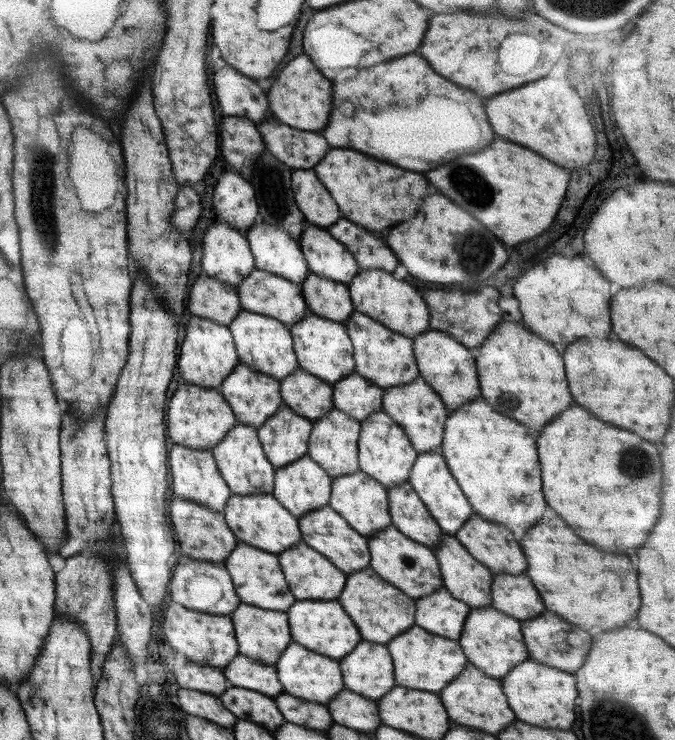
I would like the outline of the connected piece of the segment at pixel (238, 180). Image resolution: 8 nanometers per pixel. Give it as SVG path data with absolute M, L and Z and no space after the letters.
M226 167L217 178L211 204L215 218L244 235L256 221L258 208L249 181Z

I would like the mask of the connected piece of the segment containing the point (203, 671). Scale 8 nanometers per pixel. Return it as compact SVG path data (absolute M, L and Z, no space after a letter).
M190 661L185 662L181 670L175 670L175 680L179 688L205 692L217 697L229 687L221 670L213 670L205 664L195 664Z

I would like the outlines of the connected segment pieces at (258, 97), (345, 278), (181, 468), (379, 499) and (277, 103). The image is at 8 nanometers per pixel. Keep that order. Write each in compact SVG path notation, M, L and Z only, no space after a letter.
M229 66L215 70L212 82L215 100L219 104L221 114L248 118L255 124L265 120L267 100L263 90L255 82L241 76Z
M306 225L298 244L308 272L347 285L360 268L347 249L326 230Z
M172 444L167 461L169 474L171 474L170 496L190 500L203 508L213 510L213 512L223 512L227 499L232 494L217 470L211 451L193 450Z
M361 471L332 479L329 504L362 538L371 538L390 524L387 491L376 480Z
M297 56L293 58L277 76L277 80L273 82L273 86L267 92L267 100L269 100L269 110L273 112L273 116L287 124L289 128L297 128L297 130L305 130L305 132L317 132L323 130L329 118L329 110L331 110L331 82L325 80L315 66L309 62L307 56Z

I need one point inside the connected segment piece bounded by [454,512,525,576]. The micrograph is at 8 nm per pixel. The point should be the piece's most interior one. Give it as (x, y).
(494, 547)

